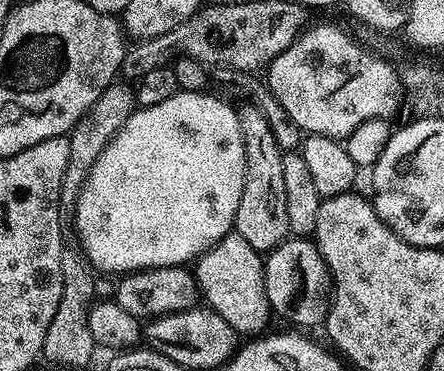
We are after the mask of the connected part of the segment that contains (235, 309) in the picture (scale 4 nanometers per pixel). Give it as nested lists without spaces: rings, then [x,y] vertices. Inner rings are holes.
[[[236,230],[227,233],[218,244],[211,246],[202,256],[197,257],[195,279],[197,291],[203,297],[204,303],[215,314],[219,314],[225,322],[229,323],[237,334],[242,337],[245,335],[245,338],[253,338],[264,333],[270,327],[268,324],[271,309],[265,289],[265,266],[262,257],[248,245],[247,238],[243,238]]]

